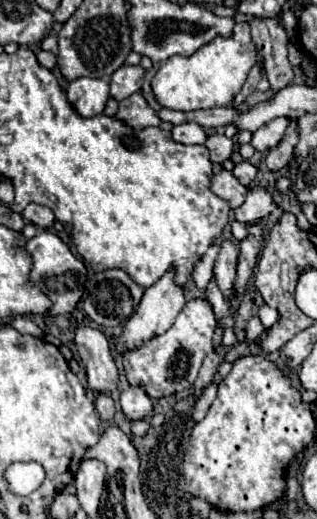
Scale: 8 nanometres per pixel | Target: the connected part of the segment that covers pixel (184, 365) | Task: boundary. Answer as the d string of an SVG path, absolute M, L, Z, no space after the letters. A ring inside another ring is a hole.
M207 299L187 301L183 311L171 325L171 329L167 329L163 335L157 335L135 349L123 351L127 381L131 385L143 387L147 395L153 399L169 397L183 389L189 389L193 381L197 379L197 371L203 359L215 349L213 347L215 329L217 329L217 319L215 319L211 303Z

